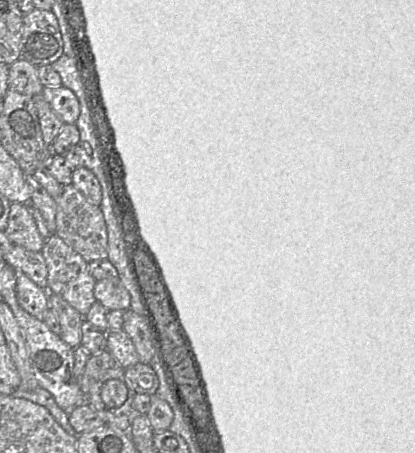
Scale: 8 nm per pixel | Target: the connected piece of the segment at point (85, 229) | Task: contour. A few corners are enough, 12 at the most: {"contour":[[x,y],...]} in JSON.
{"contour":[[63,185],[54,235],[90,263],[107,259],[104,215]]}

